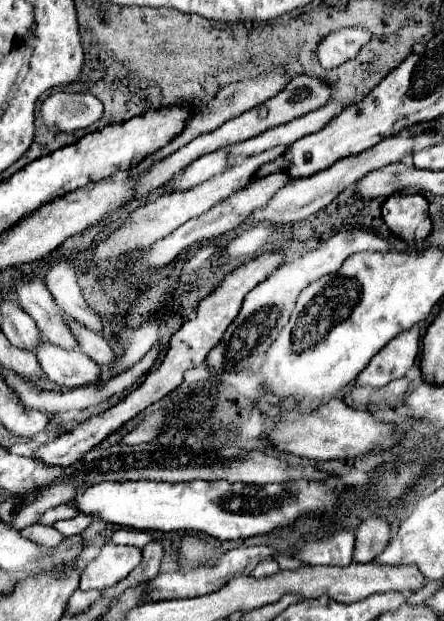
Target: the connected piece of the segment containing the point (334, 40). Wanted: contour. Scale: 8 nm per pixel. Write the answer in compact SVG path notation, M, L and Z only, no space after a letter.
M343 28L339 32L329 34L319 44L319 50L317 50L321 68L331 70L345 64L347 60L355 58L361 46L365 46L369 40L371 40L371 34L361 28Z

